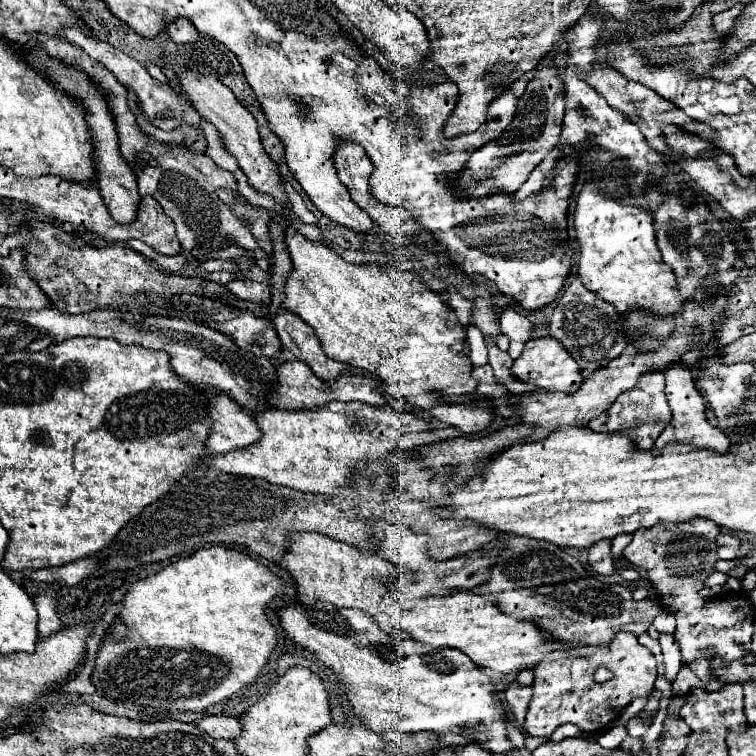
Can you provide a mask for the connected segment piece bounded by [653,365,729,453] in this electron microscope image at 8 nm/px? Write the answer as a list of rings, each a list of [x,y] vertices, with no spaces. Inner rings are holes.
[[[683,365],[683,367],[671,367],[671,371],[667,371],[665,375],[667,379],[667,387],[665,387],[665,395],[667,395],[667,401],[669,401],[669,407],[673,411],[673,419],[671,423],[663,429],[663,433],[659,435],[653,445],[653,451],[659,453],[665,443],[671,443],[671,441],[681,441],[681,443],[691,443],[691,445],[699,445],[699,447],[711,447],[715,451],[725,451],[729,447],[729,439],[727,435],[713,427],[707,419],[705,419],[705,403],[703,403],[703,397],[699,395],[699,391],[695,389],[695,383],[691,379],[691,373],[689,369]]]

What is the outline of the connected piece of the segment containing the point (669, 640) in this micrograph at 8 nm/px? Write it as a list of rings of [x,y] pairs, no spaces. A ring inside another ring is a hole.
[[[661,633],[659,635],[659,645],[663,651],[663,659],[665,659],[665,679],[673,681],[675,675],[681,669],[681,653],[679,653],[679,645],[675,641],[673,635],[669,633]]]

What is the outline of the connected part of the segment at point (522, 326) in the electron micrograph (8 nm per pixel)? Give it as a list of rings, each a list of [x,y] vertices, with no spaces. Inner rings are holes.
[[[511,307],[503,311],[503,335],[509,337],[509,355],[513,359],[517,359],[525,347],[525,343],[531,339],[531,323],[527,317],[519,315],[517,311],[513,311]]]

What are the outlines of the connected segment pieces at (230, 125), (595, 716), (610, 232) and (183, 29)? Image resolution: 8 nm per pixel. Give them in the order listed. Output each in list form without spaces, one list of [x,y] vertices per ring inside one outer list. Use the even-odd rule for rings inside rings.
[[[183,71],[183,75],[177,75],[179,83],[183,85],[185,93],[189,95],[191,105],[199,111],[199,115],[203,119],[207,119],[209,123],[215,125],[215,129],[219,131],[219,135],[225,139],[225,149],[237,159],[241,171],[247,175],[249,185],[255,187],[261,193],[269,193],[273,195],[277,201],[287,203],[283,185],[281,185],[281,175],[275,167],[275,163],[269,159],[269,155],[265,153],[259,133],[257,133],[257,121],[253,119],[253,115],[235,99],[233,91],[229,87],[225,87],[223,83],[219,83],[217,79],[211,77],[203,77],[203,75],[191,75],[191,71]]]
[[[625,631],[615,637],[615,643],[611,643],[611,647],[577,645],[571,651],[561,651],[559,657],[549,657],[535,669],[535,695],[531,699],[523,729],[533,737],[551,737],[553,731],[563,723],[573,723],[589,733],[601,731],[609,723],[613,723],[633,699],[651,695],[655,689],[655,679],[655,657],[647,647],[639,645],[635,635],[627,635]],[[599,667],[613,671],[615,679],[607,683],[595,683],[593,673]]]
[[[589,181],[583,185],[577,209],[575,209],[575,237],[579,245],[579,277],[581,283],[593,291],[603,301],[615,305],[615,309],[621,315],[627,315],[627,311],[639,309],[649,311],[653,315],[679,315],[683,311],[685,297],[677,289],[677,277],[669,265],[663,263],[661,251],[657,247],[655,227],[653,227],[653,215],[639,209],[629,207],[621,201],[615,201],[611,195],[601,191],[599,181]]]
[[[177,19],[173,25],[167,27],[167,33],[175,43],[193,43],[199,37],[199,31],[195,31],[189,19]]]

